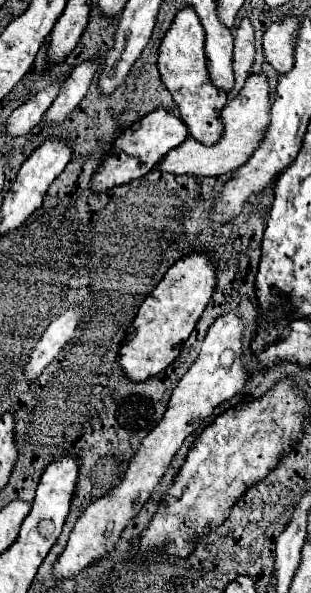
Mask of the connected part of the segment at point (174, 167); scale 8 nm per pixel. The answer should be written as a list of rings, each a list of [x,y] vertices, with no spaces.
[[[252,73],[246,79],[246,87],[222,109],[222,125],[224,133],[214,147],[206,147],[200,141],[188,137],[180,147],[172,149],[166,159],[158,165],[160,171],[176,173],[176,175],[226,175],[242,167],[250,155],[258,149],[258,139],[262,139],[262,131],[266,131],[266,123],[270,121],[270,87],[268,77],[264,73]]]

